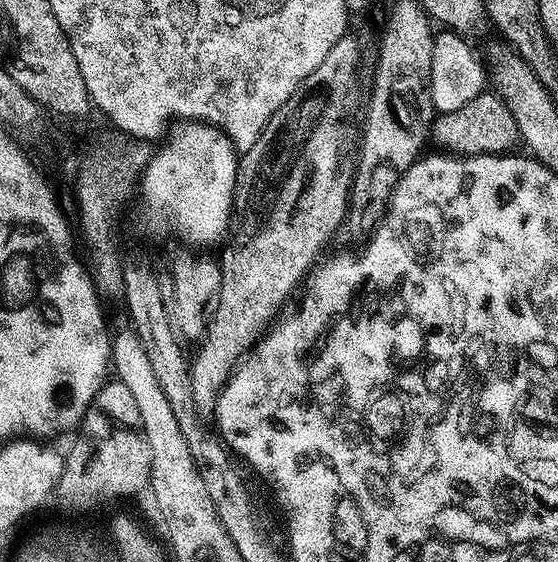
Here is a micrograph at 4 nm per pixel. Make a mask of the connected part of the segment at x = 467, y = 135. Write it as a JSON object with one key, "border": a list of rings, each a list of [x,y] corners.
{"border":[[[485,90],[474,97],[474,99],[468,100],[467,103],[437,115],[430,129],[430,138],[431,141],[434,140],[435,144],[440,147],[437,149],[456,156],[497,155],[509,151],[511,149],[509,147],[514,142],[517,143],[519,132],[517,130],[517,123],[514,122],[514,116],[504,104],[504,100],[493,91]]]}

